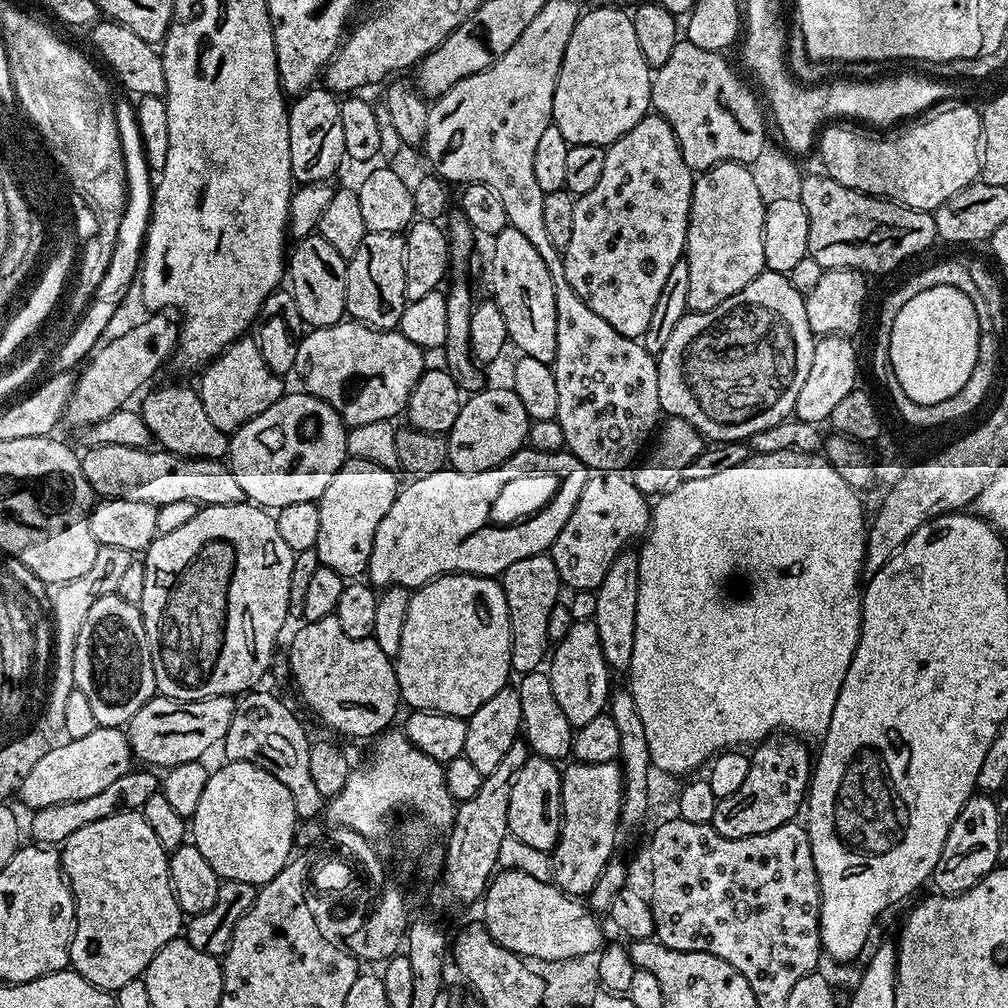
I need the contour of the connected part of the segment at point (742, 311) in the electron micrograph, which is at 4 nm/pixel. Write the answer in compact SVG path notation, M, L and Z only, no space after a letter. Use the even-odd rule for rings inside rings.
M765 270L758 274L758 278L754 278L754 282L750 282L750 286L746 286L742 290L738 290L738 294L726 298L726 302L714 306L714 310L706 310L705 312L689 310L682 318L682 322L678 322L678 326L674 326L674 330L666 342L666 350L662 350L662 354L656 362L661 413L667 414L669 417L677 416L685 419L688 423L692 423L705 441L708 442L722 440L747 441L749 436L758 434L759 431L764 431L789 419L793 415L798 402L798 390L802 390L802 382L806 382L806 374L810 374L810 362L814 362L814 346L817 341L817 337L813 336L810 330L810 322L806 322L804 297L805 293L799 292L788 281L785 273Z

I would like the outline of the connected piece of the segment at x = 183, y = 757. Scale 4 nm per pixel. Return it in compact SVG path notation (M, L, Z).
M157 694L147 700L142 710L138 710L138 714L134 714L134 718L126 725L133 757L139 763L140 760L144 763L141 765L155 766L160 770L207 757L207 752L226 738L226 730L230 730L230 718L234 718L235 709L236 700L230 696L171 700L169 696Z

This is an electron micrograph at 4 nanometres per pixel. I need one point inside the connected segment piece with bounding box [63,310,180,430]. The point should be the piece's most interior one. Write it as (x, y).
(113, 373)

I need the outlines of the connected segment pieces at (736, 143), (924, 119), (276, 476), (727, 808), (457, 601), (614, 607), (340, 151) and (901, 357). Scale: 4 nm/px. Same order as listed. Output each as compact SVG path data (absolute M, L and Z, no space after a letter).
M681 38L677 40L674 46L673 52L670 54L670 59L667 60L662 67L655 69L652 78L652 108L663 118L666 122L670 122L670 126L674 130L674 134L678 138L678 146L682 150L682 158L686 162L686 166L691 168L693 173L699 174L706 172L708 169L724 164L727 160L732 160L736 164L752 165L754 160L758 157L758 154L762 152L762 148L766 141L766 135L764 135L764 116L766 120L766 112L762 107L761 101L758 99L757 93L747 88L746 85L740 81L740 76L731 68L730 65L724 61L725 57L719 52L711 52L710 50L698 50L698 46L694 46L687 38Z
M941 102L935 104L933 108L926 112L921 112L919 116L909 119L907 122L901 123L899 126L893 127L885 136L879 136L879 131L873 130L868 126L857 126L852 122L832 122L827 125L819 133L818 136L818 152L820 148L820 160L824 163L823 171L827 175L832 176L838 182L842 182L842 186L854 189L855 192L867 192L869 196L879 196L887 198L897 204L903 204L906 208L916 208L920 212L935 213L938 206L942 206L942 202L946 202L950 198L954 198L954 194L958 194L958 190L962 190L966 186L970 186L979 177L980 174L980 150L982 147L982 112L979 107L975 108L972 104L952 104L956 102Z
M289 391L280 397L270 410L262 410L258 418L246 422L238 431L231 433L228 441L227 463L232 469L238 486L242 486L245 497L253 505L265 510L279 510L294 506L294 502L316 502L330 486L330 478L349 459L348 428L344 419L326 401L312 396L306 391Z
M781 730L766 739L759 741L755 745L756 753L750 756L750 774L746 774L746 782L742 782L742 787L734 790L726 798L716 801L714 818L711 826L718 830L726 838L750 838L758 834L766 834L770 830L778 830L778 826L793 823L796 816L801 815L802 809L806 804L808 795L808 785L812 778L812 769L814 767L813 753L808 753L808 748L803 739L795 734L789 734Z
M454 572L446 576L438 576L428 584L423 584L421 588L415 589L410 598L410 610L406 610L406 626L402 626L402 646L394 658L396 666L396 677L400 687L401 701L409 709L421 712L441 712L451 716L470 717L482 702L494 698L498 690L502 690L509 683L508 676L512 672L510 662L510 618L508 617L508 607L504 597L504 589L495 579L486 576L469 576L463 572Z
M625 551L616 559L606 578L595 589L598 606L594 609L592 623L598 630L598 642L602 642L602 654L613 673L627 673L634 658L634 626L638 622L638 570L640 558L635 551Z
M313 86L308 89L307 92L301 92L299 96L295 97L291 101L290 107L288 108L288 133L290 134L290 170L292 171L293 181L297 185L301 184L323 184L331 181L332 175L340 168L340 163L345 163L346 157L344 152L345 139L342 136L342 118L339 117L341 101L337 99L333 93L329 92L327 88L323 86Z
M934 286L914 294L898 310L890 330L890 362L899 391L919 404L937 404L954 398L966 386L966 378L970 378L970 370L974 370L974 362L981 356L980 335L982 329L978 314L974 314L974 302L962 290Z

